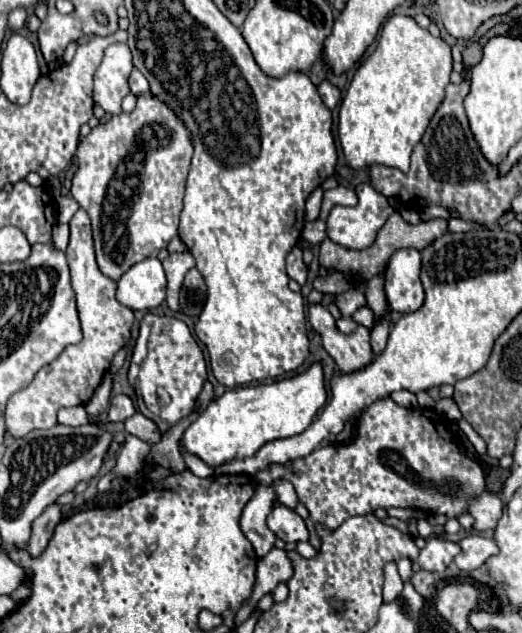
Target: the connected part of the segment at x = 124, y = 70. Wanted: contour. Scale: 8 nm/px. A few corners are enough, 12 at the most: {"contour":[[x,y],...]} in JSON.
{"contour":[[112,43],[94,73],[94,103],[122,113],[132,53]]}

